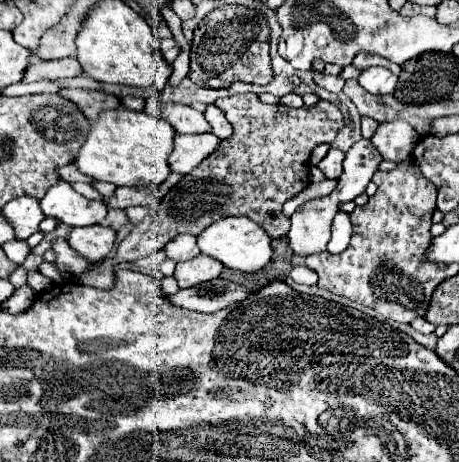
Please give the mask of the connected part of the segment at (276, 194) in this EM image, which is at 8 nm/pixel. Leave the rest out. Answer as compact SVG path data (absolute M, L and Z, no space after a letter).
M247 92L219 98L215 106L219 106L231 122L233 136L221 140L221 144L215 148L213 154L209 154L209 158L205 158L199 166L185 174L179 184L173 186L173 190L169 190L169 194L161 202L157 202L157 206L149 208L147 218L141 224L135 224L129 236L119 244L117 262L129 262L135 258L149 256L151 252L163 248L171 238L183 232L197 236L203 228L225 216L247 216L259 226L263 226L271 238L283 238L289 232L289 218L281 214L281 208L289 198L297 196L309 184L311 150L321 142L333 140L337 132L345 126L337 104L331 104L327 100L319 100L315 106L303 106L295 110L285 104L263 104L257 94Z

